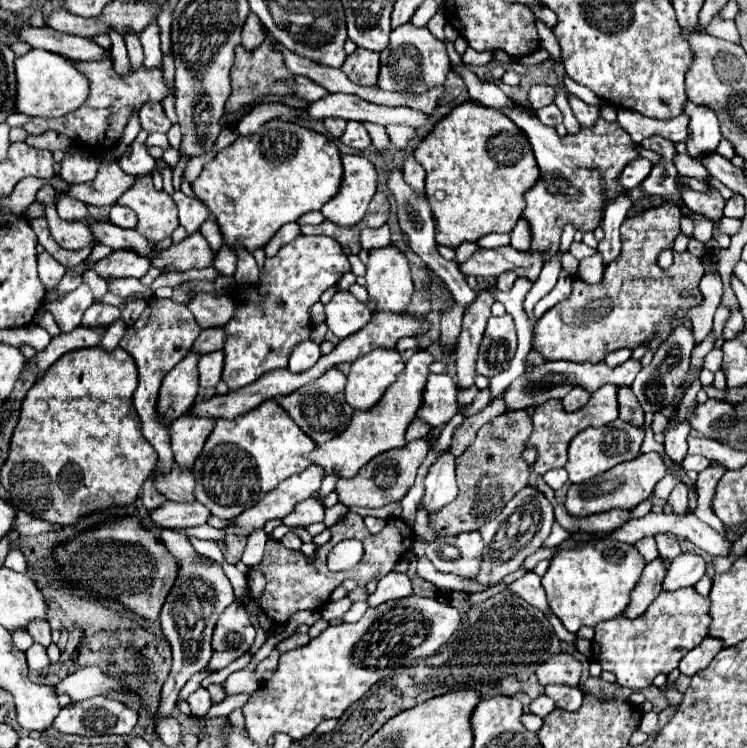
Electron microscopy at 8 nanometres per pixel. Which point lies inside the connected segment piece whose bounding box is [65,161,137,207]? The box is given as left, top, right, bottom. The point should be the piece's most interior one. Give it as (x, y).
(110, 183)

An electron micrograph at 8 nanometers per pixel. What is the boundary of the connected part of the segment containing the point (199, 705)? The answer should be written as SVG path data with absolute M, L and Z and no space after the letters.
M199 687L195 693L191 693L191 695L187 697L187 703L189 703L193 715L205 715L205 713L209 711L209 707L211 707L209 691L203 689L203 687Z

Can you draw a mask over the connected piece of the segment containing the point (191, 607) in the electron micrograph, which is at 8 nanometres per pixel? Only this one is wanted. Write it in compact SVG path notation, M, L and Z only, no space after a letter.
M157 529L155 533L161 539L161 543L165 543L169 553L177 559L177 565L179 565L175 585L169 591L165 605L161 609L161 627L163 627L163 635L171 641L173 667L167 681L163 683L163 691L161 691L163 701L157 713L169 717L171 711L175 709L175 701L183 685L191 679L191 675L203 671L207 663L211 661L211 655L213 655L211 635L213 635L215 621L219 619L223 609L235 601L235 595L221 565L197 553L185 535L175 533L171 529Z

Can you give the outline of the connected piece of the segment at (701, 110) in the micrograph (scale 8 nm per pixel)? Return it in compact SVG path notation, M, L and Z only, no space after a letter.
M687 101L683 113L687 113L691 117L689 137L685 141L687 155L691 159L701 159L703 155L713 153L721 141L719 121L717 121L715 113L711 113L711 109L707 109L707 107L691 105L691 101Z

